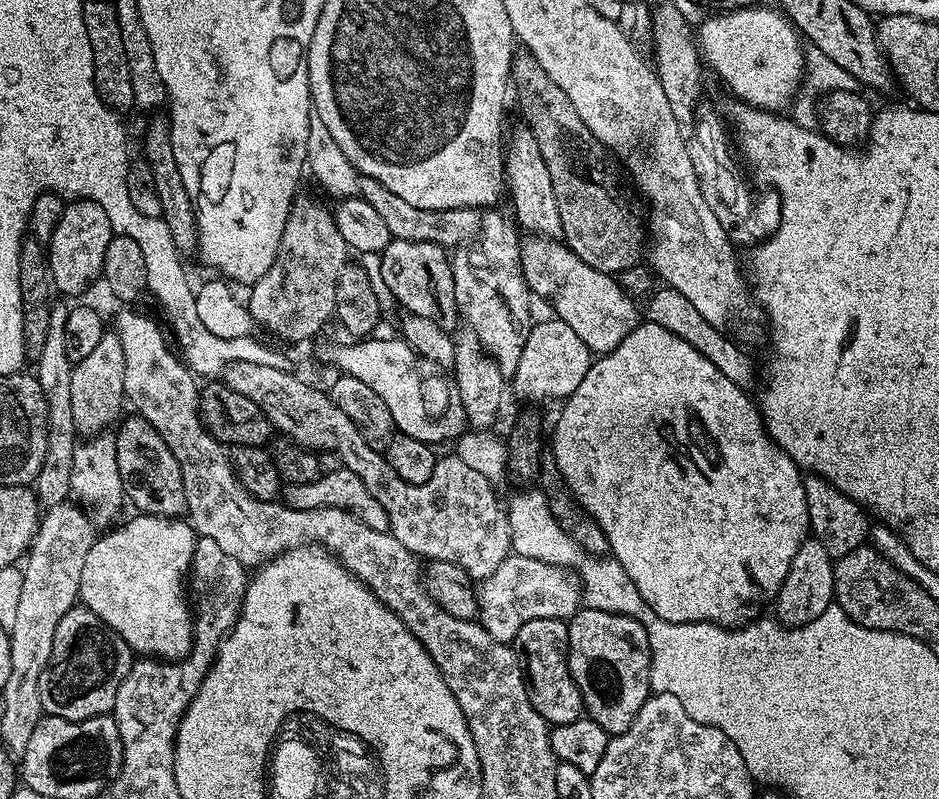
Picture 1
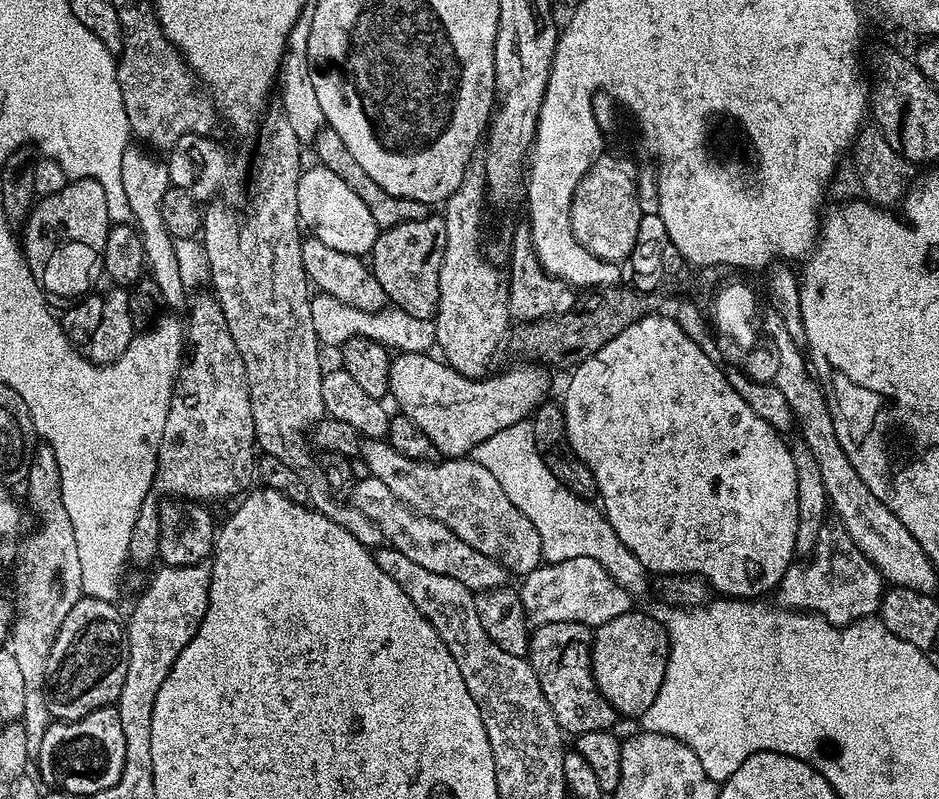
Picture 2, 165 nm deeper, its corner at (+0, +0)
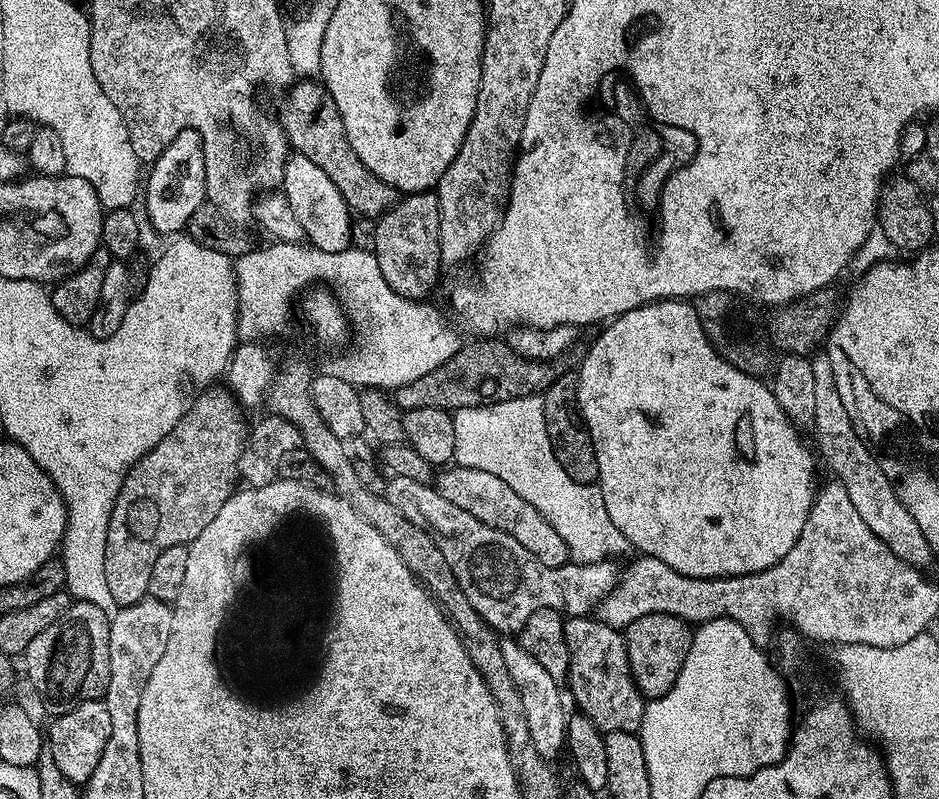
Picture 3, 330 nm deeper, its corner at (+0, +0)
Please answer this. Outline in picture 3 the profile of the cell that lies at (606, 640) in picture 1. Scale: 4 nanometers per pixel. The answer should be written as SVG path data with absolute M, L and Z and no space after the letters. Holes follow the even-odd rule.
M646 614L646 618L638 618L623 629L622 635L632 677L642 695L655 698L666 694L670 686L674 686L686 662L686 654L690 654L692 634L693 629L688 621L670 614Z

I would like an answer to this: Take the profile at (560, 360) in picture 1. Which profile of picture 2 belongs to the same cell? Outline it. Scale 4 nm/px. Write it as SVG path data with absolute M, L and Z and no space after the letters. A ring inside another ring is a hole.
M399 353L391 361L388 379L391 399L396 400L401 415L410 418L425 431L445 459L467 457L486 438L499 430L523 423L545 403L550 386L547 369L530 362L496 376L490 374L475 378L454 371L445 361L429 353Z

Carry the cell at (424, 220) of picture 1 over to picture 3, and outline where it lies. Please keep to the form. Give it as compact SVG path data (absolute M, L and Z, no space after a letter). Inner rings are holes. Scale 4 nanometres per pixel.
M300 78L287 89L286 95L288 97L285 98L284 105L280 108L278 119L280 129L288 139L289 149L297 156L310 158L310 162L314 162L314 166L319 166L326 173L326 178L330 178L330 182L334 182L334 186L338 186L338 194L342 194L349 209L357 217L379 218L394 208L398 199L396 189L390 187L386 182L382 182L382 178L378 178L378 174L371 172L358 158L358 154L354 154L354 146L350 146L350 138L346 138L346 126L342 126L338 106L334 106L334 98L323 83L316 78Z

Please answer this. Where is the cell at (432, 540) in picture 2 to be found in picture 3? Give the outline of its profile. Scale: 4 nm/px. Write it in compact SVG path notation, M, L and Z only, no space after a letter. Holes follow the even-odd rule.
M392 476L387 481L386 495L394 510L431 532L462 594L470 598L470 606L474 606L477 614L497 633L519 633L526 626L526 618L539 608L552 608L568 616L591 613L616 585L618 568L612 565L615 563L611 559L593 564L569 562L562 566L542 566L518 538L486 526L486 522L474 518L474 514L466 514L466 510L454 506L454 502L446 502L432 484Z

